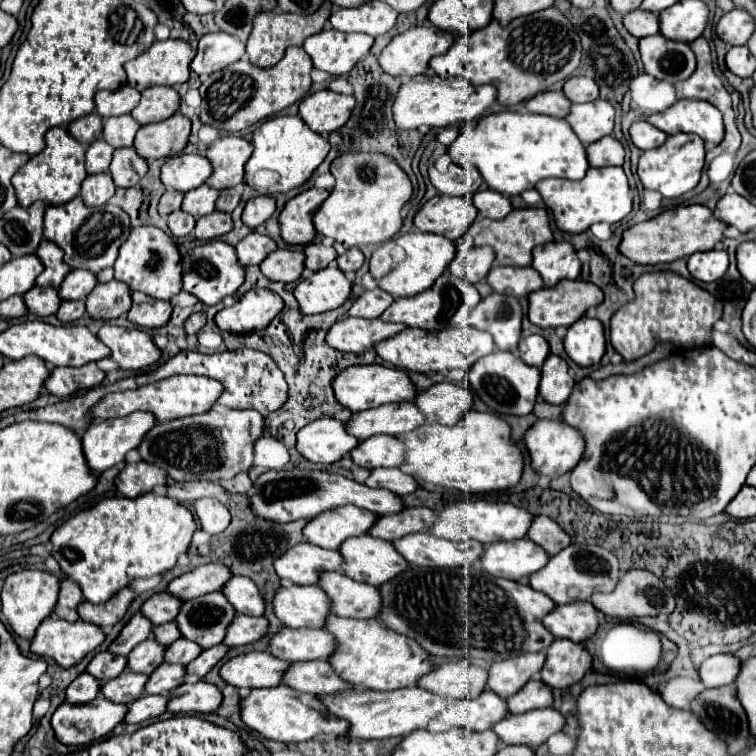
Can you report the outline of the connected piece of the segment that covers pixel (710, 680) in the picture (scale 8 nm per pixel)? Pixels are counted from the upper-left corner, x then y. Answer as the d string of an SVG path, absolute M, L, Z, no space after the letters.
M712 655L698 667L704 687L722 687L730 685L738 675L740 661L732 655Z

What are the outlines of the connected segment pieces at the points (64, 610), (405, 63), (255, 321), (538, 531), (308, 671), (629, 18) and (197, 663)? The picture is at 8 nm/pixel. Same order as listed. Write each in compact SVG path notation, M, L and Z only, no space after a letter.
M60 579L60 593L58 593L58 607L54 607L54 615L66 621L76 621L76 607L84 601L80 587L72 579Z
M434 25L412 27L396 35L382 51L380 65L388 75L414 77L426 73L428 61L434 55L442 55L454 43L454 35Z
M250 289L232 307L216 313L214 321L228 333L252 333L266 329L280 313L284 301L270 289Z
M534 517L532 519L532 525L526 533L526 537L530 541L534 541L536 545L540 545L548 555L554 555L558 553L560 549L568 547L570 545L570 537L568 533L564 533L556 521L552 521L550 517Z
M296 661L290 663L290 669L282 675L284 685L298 689L310 695L338 693L348 689L348 683L342 681L326 661Z
M644 9L630 11L624 15L624 27L628 29L630 35L642 39L648 35L656 35L660 31L658 27L658 13L650 13Z
M222 643L210 647L210 649L204 649L194 661L190 661L190 665L186 665L186 673L202 679L226 655L226 651L228 651L228 647Z

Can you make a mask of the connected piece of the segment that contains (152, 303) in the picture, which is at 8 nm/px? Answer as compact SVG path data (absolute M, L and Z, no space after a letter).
M132 291L132 307L128 311L128 321L144 329L160 329L170 321L172 305L168 301L158 301L146 293Z

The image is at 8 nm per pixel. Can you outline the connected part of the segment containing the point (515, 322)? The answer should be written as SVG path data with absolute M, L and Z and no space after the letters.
M492 293L482 299L470 313L470 325L486 331L494 337L494 343L502 351L514 351L522 331L522 309L510 295Z

